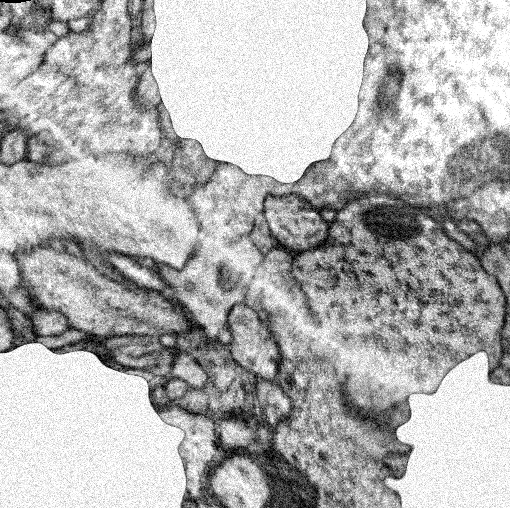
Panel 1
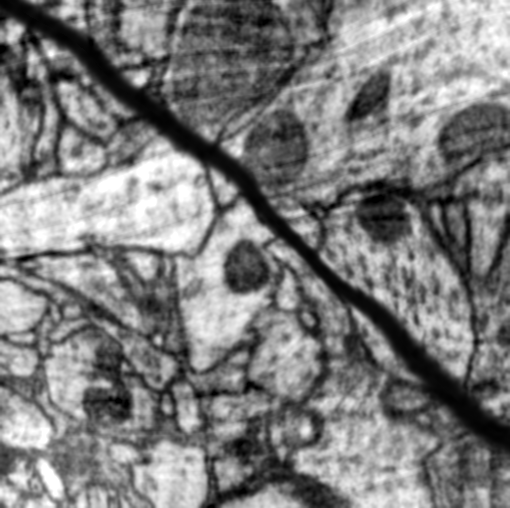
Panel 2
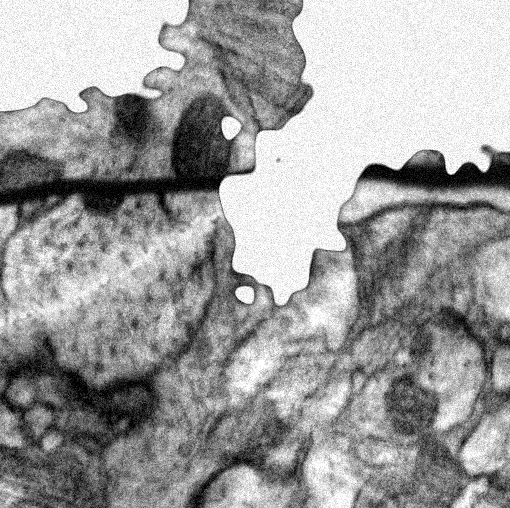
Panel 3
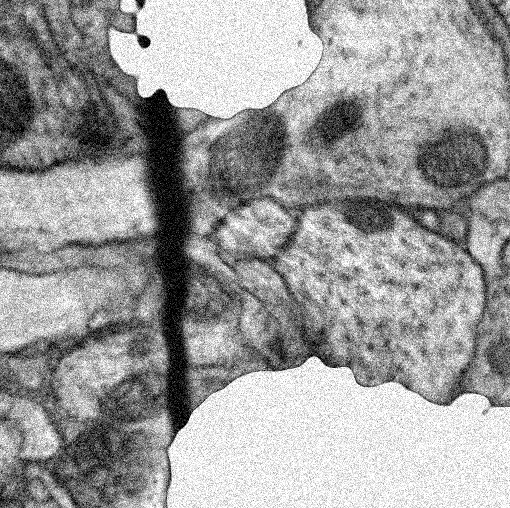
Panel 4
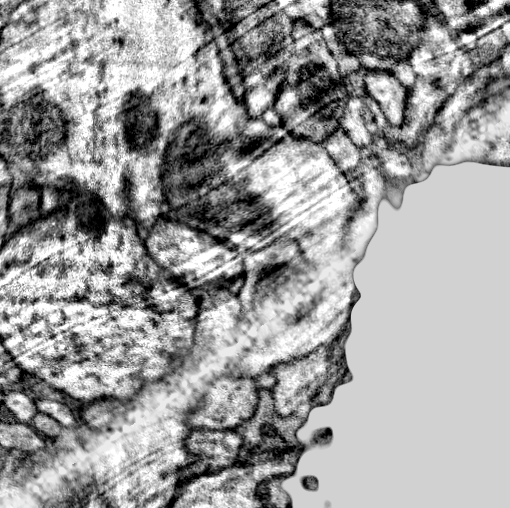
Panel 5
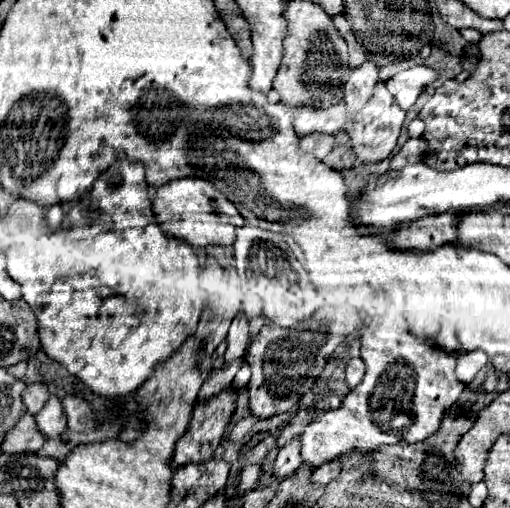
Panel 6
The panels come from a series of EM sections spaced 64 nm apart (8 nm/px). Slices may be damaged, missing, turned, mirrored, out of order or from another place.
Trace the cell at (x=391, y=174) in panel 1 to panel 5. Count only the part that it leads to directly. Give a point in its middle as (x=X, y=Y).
(x=108, y=73)

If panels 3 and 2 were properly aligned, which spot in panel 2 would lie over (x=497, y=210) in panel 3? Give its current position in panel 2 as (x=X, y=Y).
(x=26, y=257)

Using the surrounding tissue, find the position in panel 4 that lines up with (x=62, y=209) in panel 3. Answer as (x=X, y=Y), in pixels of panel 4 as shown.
(x=420, y=232)

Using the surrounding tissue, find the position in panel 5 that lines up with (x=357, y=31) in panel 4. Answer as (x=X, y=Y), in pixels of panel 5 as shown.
(x=141, y=10)

